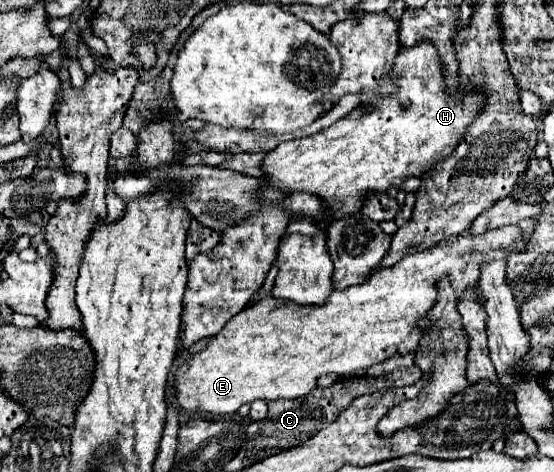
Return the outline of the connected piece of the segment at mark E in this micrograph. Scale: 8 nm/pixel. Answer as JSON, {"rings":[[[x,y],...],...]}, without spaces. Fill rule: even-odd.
{"rings":[[[526,218],[512,226],[502,226],[492,232],[484,232],[480,236],[460,234],[442,240],[436,248],[428,252],[416,252],[404,256],[396,266],[382,268],[376,272],[368,282],[346,288],[344,292],[332,292],[330,298],[316,308],[304,308],[292,304],[288,300],[278,300],[274,296],[264,296],[262,300],[254,302],[240,314],[232,316],[226,326],[210,338],[204,350],[190,354],[176,370],[174,370],[174,388],[176,388],[176,402],[186,412],[202,412],[212,420],[222,420],[224,416],[234,414],[242,404],[252,404],[254,400],[280,400],[280,398],[300,398],[306,396],[312,388],[316,388],[316,380],[322,374],[334,372],[338,376],[366,370],[374,364],[384,362],[394,354],[410,354],[416,352],[422,332],[416,328],[416,320],[426,316],[430,306],[436,300],[436,282],[442,276],[450,276],[456,294],[464,292],[464,288],[476,288],[478,268],[482,260],[490,258],[506,258],[506,248],[524,248],[522,232],[532,230],[534,220]],[[480,246],[492,246],[488,252],[480,252]]]}

